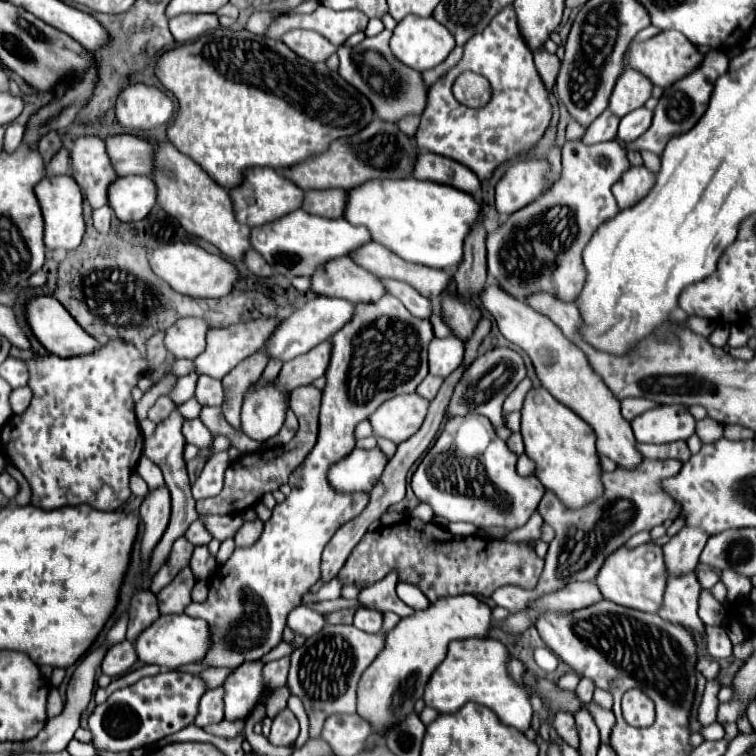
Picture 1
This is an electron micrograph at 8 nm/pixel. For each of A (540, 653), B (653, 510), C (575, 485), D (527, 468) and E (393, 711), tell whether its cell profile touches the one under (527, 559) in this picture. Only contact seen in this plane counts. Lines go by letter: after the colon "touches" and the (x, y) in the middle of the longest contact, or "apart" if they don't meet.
A: apart
B: touches (521, 586)
C: apart
D: apart
E: touches (452, 595)

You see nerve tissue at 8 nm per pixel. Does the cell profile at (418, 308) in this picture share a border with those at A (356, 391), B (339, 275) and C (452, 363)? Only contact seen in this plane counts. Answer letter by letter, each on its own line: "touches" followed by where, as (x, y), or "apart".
A: touches (406, 307)
B: touches (384, 286)
C: apart

